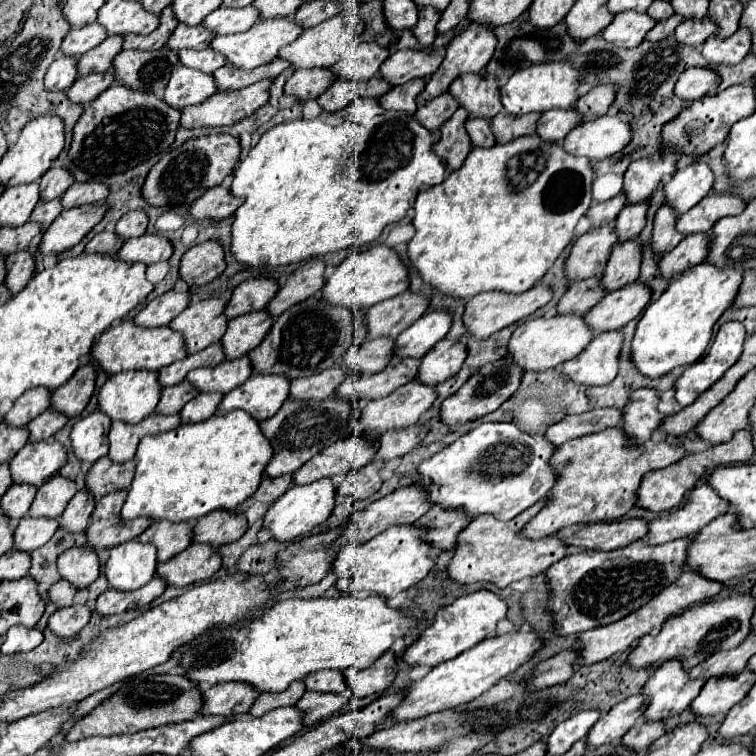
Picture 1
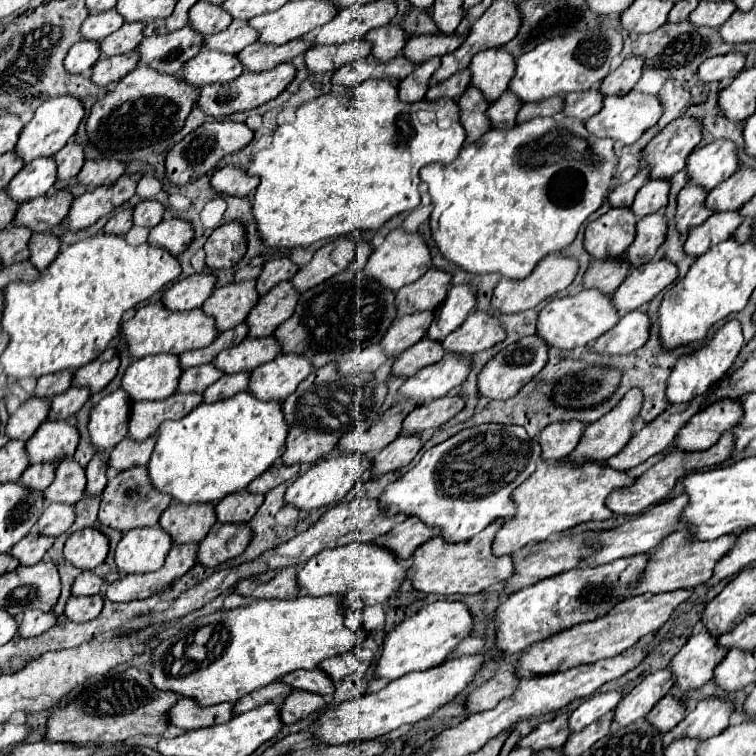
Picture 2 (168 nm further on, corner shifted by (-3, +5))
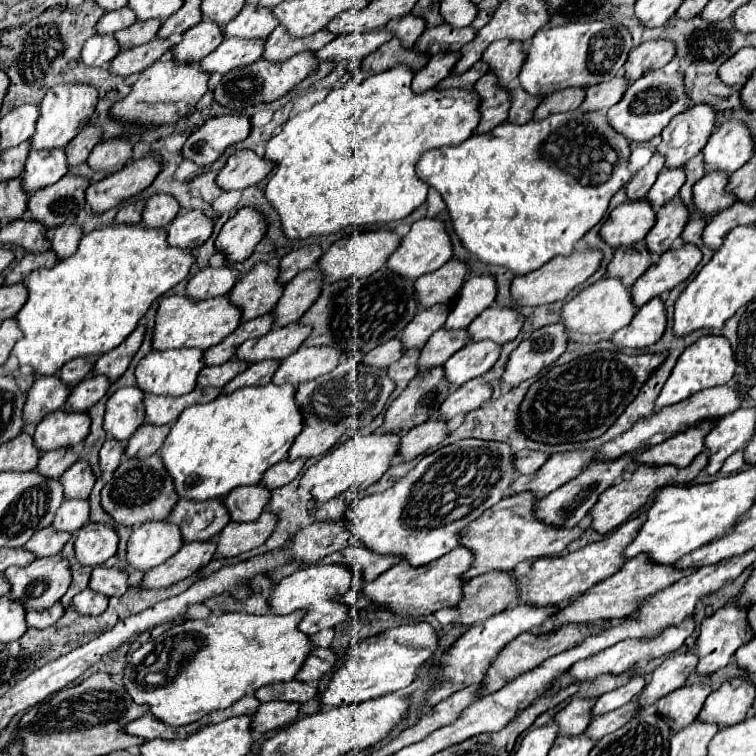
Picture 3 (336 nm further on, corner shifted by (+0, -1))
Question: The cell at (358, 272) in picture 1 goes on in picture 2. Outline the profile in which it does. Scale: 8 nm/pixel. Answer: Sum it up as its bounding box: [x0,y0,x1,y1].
[364,227,432,291]

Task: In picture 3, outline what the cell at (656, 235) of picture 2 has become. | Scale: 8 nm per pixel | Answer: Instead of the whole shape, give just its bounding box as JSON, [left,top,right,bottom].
[645,197,687,255]

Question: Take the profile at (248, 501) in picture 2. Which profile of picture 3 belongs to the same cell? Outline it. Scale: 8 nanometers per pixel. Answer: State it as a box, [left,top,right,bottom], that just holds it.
[223,485,271,523]

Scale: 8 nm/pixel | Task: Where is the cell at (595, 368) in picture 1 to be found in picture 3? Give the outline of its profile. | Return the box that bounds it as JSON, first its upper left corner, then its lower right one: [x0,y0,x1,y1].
[611,299,665,349]

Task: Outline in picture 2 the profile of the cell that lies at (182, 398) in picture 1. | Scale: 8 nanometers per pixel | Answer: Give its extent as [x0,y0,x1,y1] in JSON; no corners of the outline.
[176,363,222,393]

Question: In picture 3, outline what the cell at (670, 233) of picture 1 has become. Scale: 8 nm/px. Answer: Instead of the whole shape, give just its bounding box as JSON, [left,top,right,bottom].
[693,171,735,217]

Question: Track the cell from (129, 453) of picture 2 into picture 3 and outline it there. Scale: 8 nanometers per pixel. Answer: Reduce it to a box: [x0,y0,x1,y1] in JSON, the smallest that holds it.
[125,425,169,457]

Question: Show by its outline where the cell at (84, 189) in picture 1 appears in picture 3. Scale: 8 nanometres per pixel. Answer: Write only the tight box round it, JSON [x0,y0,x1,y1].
[87,139,131,175]

